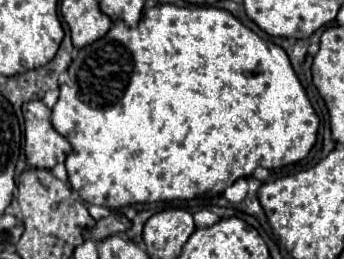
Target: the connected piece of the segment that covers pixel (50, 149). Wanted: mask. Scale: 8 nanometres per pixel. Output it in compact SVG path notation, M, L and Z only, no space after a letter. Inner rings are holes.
M28 101L22 105L22 111L28 165L38 169L52 169L56 163L64 163L72 147L52 127L50 109L42 101Z

